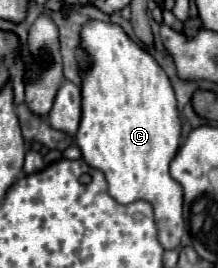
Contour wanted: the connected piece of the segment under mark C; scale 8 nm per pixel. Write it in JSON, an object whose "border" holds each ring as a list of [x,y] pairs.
{"border":[[[87,21],[83,27],[81,27],[81,49],[89,55],[91,59],[91,67],[87,67],[85,71],[81,71],[81,123],[79,123],[79,129],[75,133],[75,139],[77,139],[77,145],[83,153],[83,159],[93,165],[95,169],[103,171],[107,183],[109,183],[109,193],[115,201],[119,203],[133,203],[133,201],[149,201],[155,209],[155,223],[157,223],[157,229],[159,229],[159,241],[165,249],[177,249],[181,245],[181,237],[183,237],[183,231],[185,231],[185,221],[183,221],[183,189],[181,185],[169,175],[169,163],[171,159],[175,157],[177,149],[179,149],[179,143],[181,143],[181,119],[179,119],[179,111],[177,111],[177,101],[175,101],[175,93],[173,93],[173,87],[171,87],[171,81],[169,77],[165,75],[165,71],[161,69],[161,65],[153,59],[153,55],[137,45],[135,41],[129,39],[129,35],[123,31],[121,25],[115,25],[115,23],[105,23],[105,21]]]}

